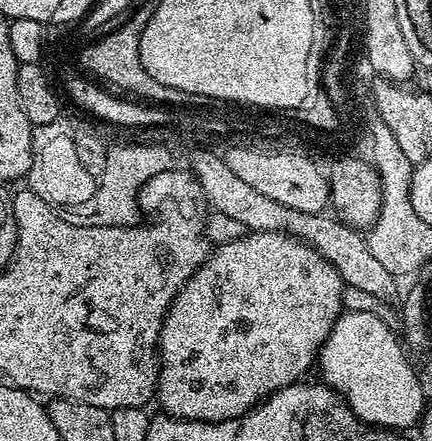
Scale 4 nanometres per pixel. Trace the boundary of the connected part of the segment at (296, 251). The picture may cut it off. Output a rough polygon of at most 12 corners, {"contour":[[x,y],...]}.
{"contour":[[282,231],[214,246],[156,402],[218,423],[302,382],[341,274]]}

